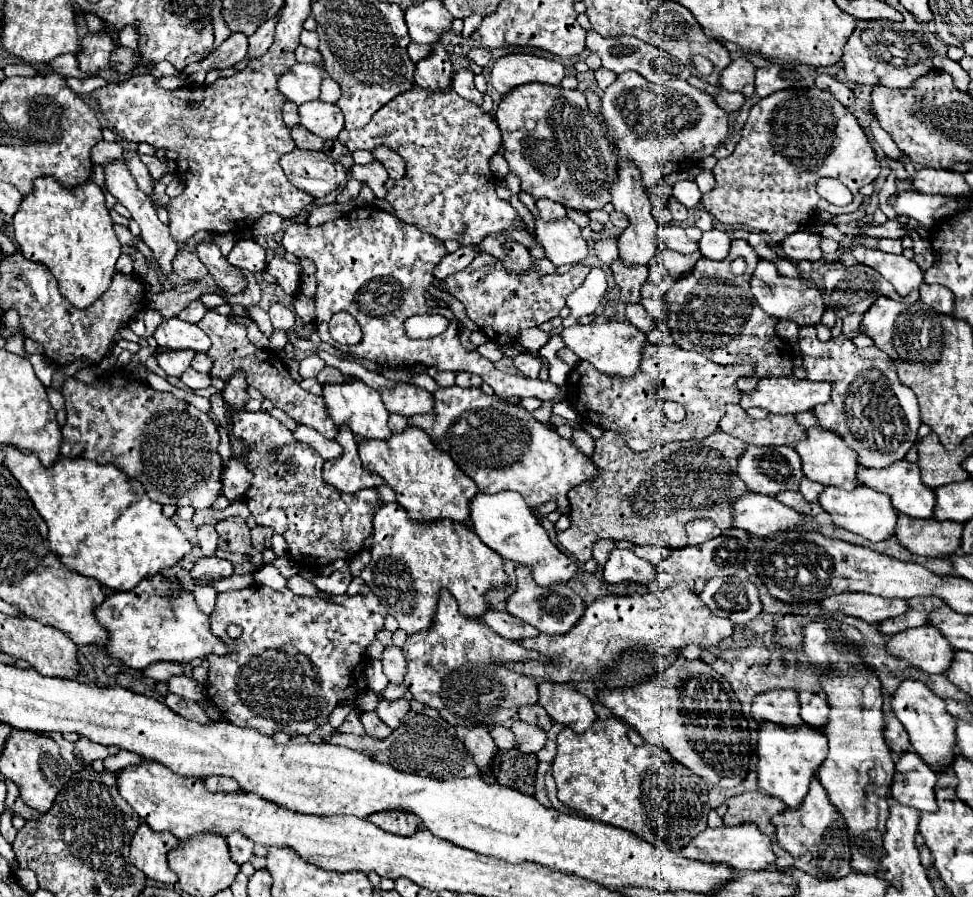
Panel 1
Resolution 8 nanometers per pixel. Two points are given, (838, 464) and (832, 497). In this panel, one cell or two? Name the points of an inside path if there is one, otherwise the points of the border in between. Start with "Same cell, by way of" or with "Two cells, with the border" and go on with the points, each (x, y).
Two cells, with the border (825, 486), (835, 486), (841, 489), (845, 489), (845, 491), (854, 491), (855, 489), (858, 489), (860, 487), (860, 484)

